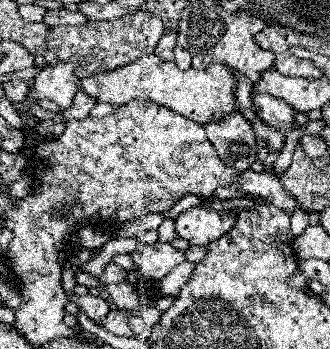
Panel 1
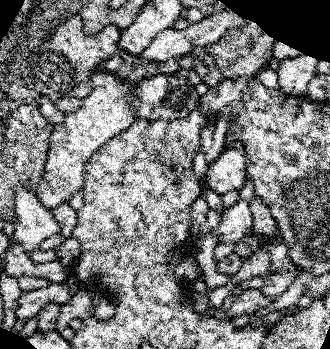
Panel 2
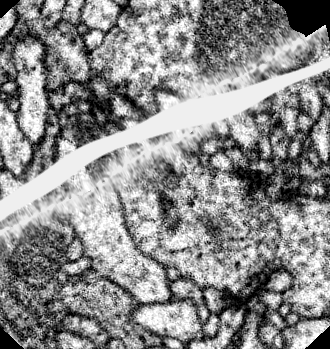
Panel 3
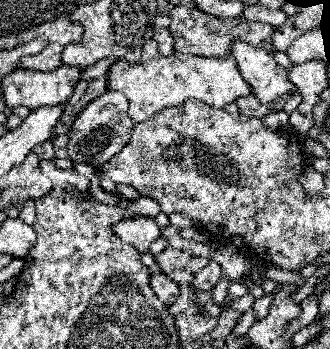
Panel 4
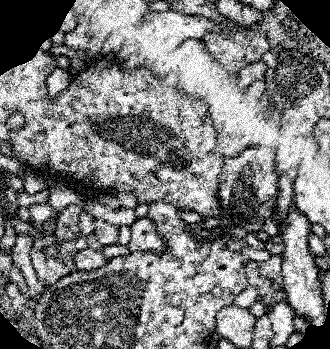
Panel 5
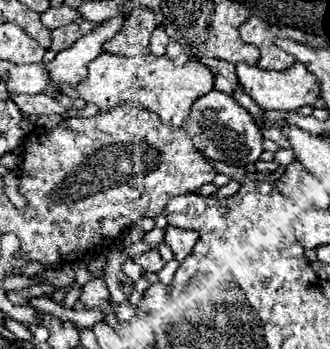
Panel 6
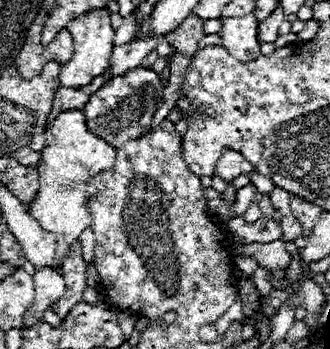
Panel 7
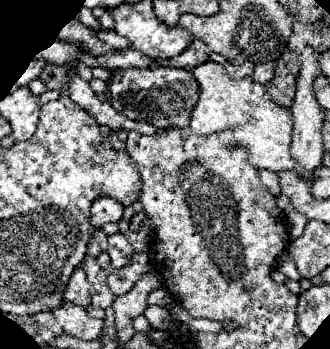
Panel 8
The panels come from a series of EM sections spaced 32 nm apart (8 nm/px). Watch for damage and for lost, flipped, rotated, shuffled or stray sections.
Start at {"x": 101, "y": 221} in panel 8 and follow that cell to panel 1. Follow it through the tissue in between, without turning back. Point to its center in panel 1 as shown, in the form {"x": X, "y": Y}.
{"x": 200, "y": 227}

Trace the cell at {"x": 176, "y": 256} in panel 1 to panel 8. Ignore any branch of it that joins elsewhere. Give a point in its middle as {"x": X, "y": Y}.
{"x": 120, "y": 242}

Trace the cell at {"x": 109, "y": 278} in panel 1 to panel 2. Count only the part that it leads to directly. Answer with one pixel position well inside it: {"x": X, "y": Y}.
{"x": 231, "y": 265}

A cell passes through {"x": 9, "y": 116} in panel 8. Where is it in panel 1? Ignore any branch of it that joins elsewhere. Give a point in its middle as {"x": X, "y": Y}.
{"x": 315, "y": 244}

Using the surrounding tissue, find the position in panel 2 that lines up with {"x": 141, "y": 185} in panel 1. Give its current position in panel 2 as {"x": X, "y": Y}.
{"x": 163, "y": 201}

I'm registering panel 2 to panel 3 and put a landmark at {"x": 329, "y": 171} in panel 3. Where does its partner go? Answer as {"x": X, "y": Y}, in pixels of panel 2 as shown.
{"x": 222, "y": 318}

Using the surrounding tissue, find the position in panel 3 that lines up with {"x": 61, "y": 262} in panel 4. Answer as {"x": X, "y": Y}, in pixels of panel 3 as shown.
{"x": 147, "y": 30}

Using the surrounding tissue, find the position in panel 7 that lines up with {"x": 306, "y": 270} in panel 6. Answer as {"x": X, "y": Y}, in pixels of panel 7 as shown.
{"x": 282, "y": 54}

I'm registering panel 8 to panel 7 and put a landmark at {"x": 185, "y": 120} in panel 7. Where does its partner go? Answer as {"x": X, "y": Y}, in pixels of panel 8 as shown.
{"x": 114, "y": 145}

